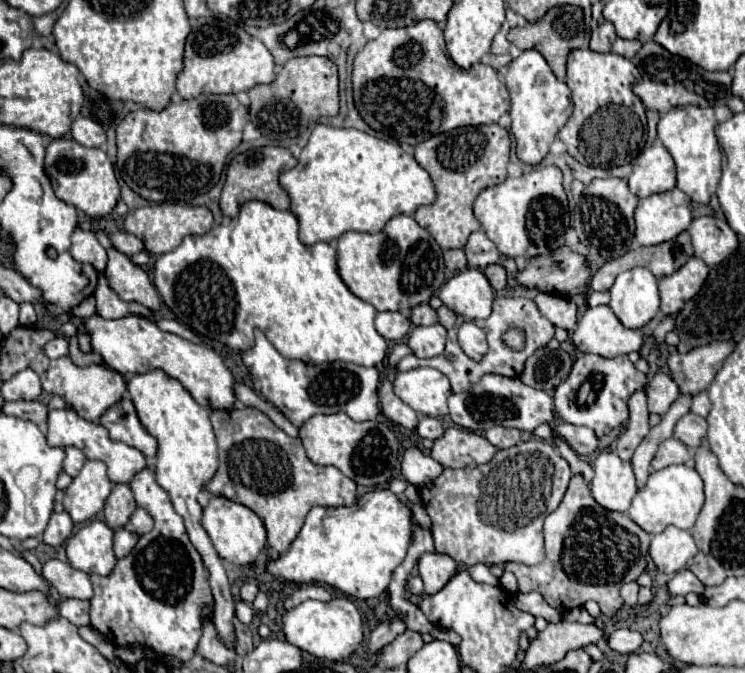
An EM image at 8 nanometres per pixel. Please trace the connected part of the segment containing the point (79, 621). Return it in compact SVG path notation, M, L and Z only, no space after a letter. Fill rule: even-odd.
M63 600L59 614L75 626L89 626L89 602L87 600Z

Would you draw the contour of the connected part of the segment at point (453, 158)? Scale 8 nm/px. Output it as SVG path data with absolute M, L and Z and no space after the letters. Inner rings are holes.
M499 124L465 126L449 130L443 134L435 134L415 146L413 156L429 172L437 190L437 200L429 206L417 208L413 218L435 238L435 242L443 250L463 248L469 234L481 228L481 224L473 216L473 202L483 188L501 184L507 178L509 148L509 132Z

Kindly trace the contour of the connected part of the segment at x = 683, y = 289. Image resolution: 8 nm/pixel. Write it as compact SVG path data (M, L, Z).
M689 258L679 270L669 276L659 278L659 292L661 292L661 312L665 316L677 314L685 302L689 302L703 286L709 268L701 258Z

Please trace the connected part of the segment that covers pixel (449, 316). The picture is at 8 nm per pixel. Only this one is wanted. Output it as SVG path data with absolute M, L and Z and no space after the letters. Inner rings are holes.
M441 306L441 308L437 310L437 318L439 318L439 324L445 326L447 330L455 326L455 314L453 314L449 308L445 308L445 306Z

